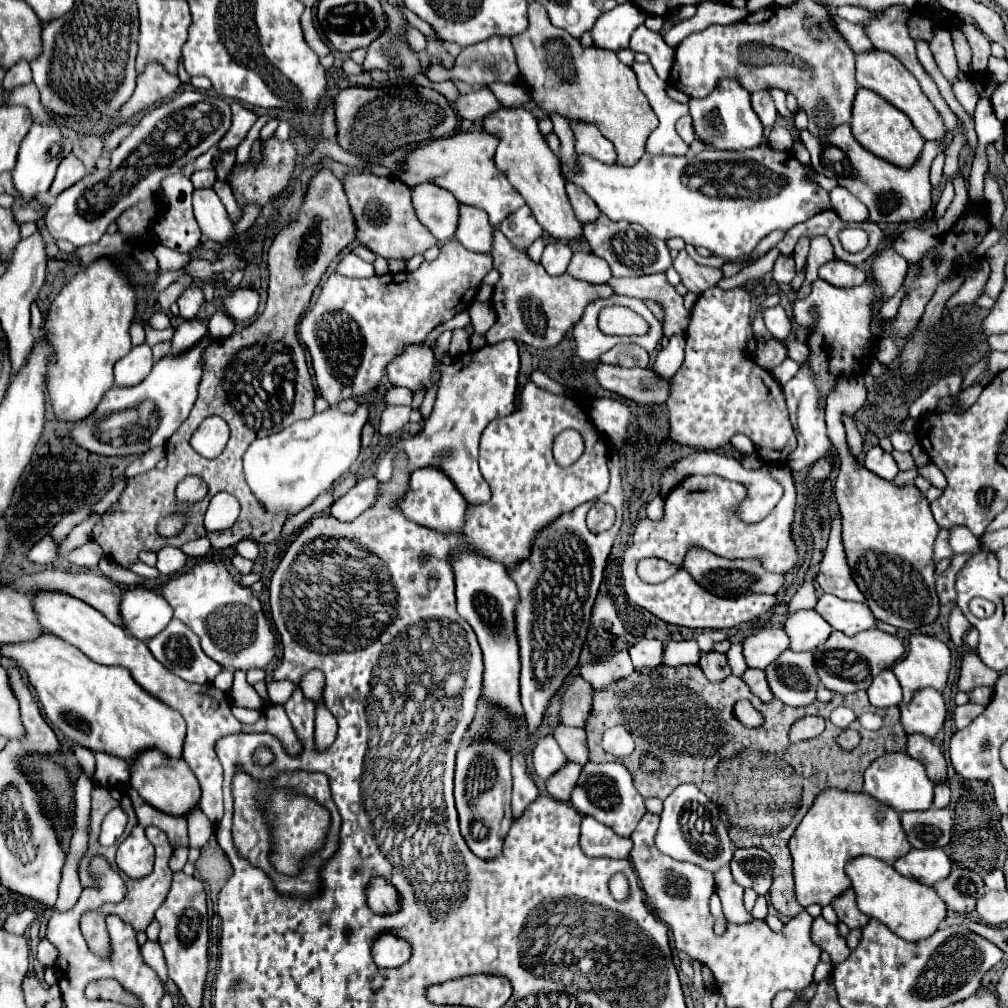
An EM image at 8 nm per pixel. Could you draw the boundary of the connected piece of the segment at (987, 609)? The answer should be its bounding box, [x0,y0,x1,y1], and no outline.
[969,599,995,617]

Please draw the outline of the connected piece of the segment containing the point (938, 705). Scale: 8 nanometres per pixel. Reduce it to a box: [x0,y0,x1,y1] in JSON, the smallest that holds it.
[899,689,947,739]

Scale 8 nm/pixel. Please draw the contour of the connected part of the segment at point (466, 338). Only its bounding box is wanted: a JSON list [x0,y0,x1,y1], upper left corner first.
[449,329,470,356]

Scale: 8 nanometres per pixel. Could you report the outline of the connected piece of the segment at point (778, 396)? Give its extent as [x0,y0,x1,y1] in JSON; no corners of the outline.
[667,289,797,467]

